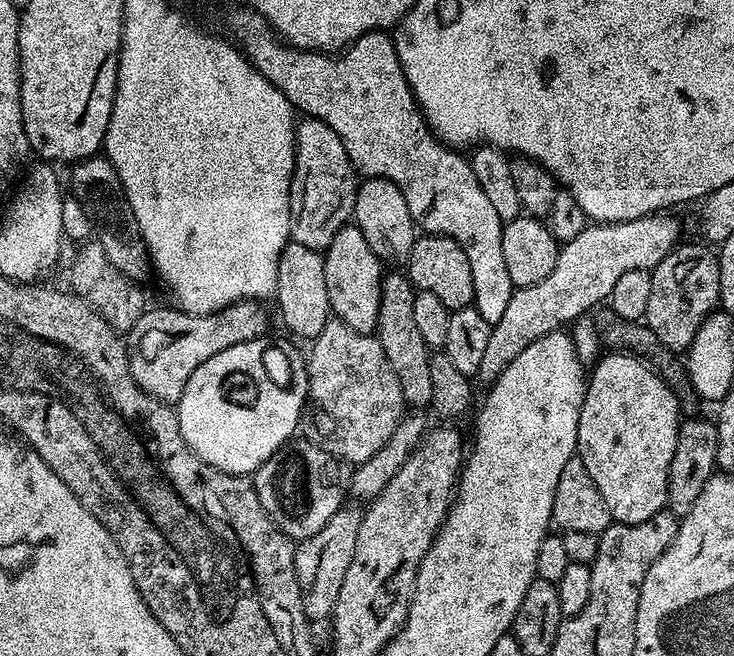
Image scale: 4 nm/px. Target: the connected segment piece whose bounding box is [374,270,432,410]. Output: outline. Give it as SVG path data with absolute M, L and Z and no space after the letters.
M400 270L383 277L380 282L380 317L374 333L382 350L386 350L386 358L398 378L398 386L402 386L402 398L405 405L412 410L427 409L432 402L430 390L430 349L423 340L414 319L414 300L416 292L411 280Z

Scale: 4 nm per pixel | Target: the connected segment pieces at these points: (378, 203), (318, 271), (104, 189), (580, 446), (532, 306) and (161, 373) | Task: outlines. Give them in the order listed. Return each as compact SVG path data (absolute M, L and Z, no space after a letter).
M370 176L359 181L356 190L356 201L352 211L354 223L362 230L362 238L366 238L366 246L374 250L380 261L388 266L400 266L407 261L410 250L418 235L415 222L412 221L410 206L406 206L406 198L402 198L402 190L394 186L384 176Z
M289 242L278 258L278 282L274 300L280 303L280 316L294 335L314 338L322 334L332 316L330 294L326 294L323 255L301 244Z
M103 154L89 156L87 160L78 160L71 165L72 192L71 195L84 208L88 215L91 227L94 229L95 239L106 250L106 258L122 270L132 280L144 282L148 272L150 276L150 257L148 247L140 236L129 211L128 199L124 196L124 190L120 186L120 180L116 176L115 166L108 161Z
M622 352L596 360L586 380L576 450L615 523L646 522L665 511L670 462L674 462L681 423L676 395L641 360Z
M653 214L617 224L592 222L576 238L565 243L554 262L554 270L550 270L542 282L534 282L534 286L515 289L510 302L506 302L502 318L492 325L490 343L486 346L478 373L479 379L485 382L497 380L502 370L506 370L506 366L510 366L510 362L514 362L514 358L518 358L518 354L530 346L530 342L551 332L561 331L591 313L597 305L611 297L622 274L629 270L656 268L658 262L673 252L682 240L679 226L666 217L664 214Z
M239 300L220 312L199 316L181 312L175 306L149 307L126 334L130 374L134 382L143 392L158 398L163 404L179 405L186 382L190 382L190 374L194 374L206 358L214 358L214 354L222 354L222 350L230 346L258 340L265 335L268 312L264 308L267 307L255 300Z

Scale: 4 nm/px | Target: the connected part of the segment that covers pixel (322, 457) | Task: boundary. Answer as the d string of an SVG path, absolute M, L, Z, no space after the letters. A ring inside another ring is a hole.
M293 438L282 445L251 477L262 510L294 542L318 534L339 508L345 507L350 492L349 469L311 439L300 439Z

